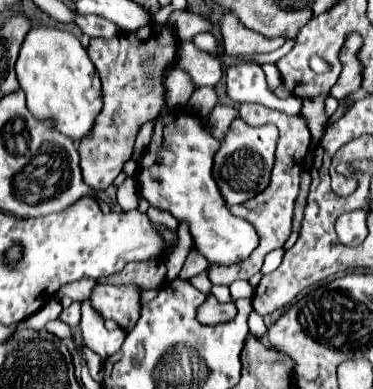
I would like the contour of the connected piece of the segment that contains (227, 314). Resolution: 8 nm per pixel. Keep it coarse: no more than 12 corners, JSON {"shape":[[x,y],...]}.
{"shape":[[213,295],[199,307],[201,323],[229,323],[237,309]]}

